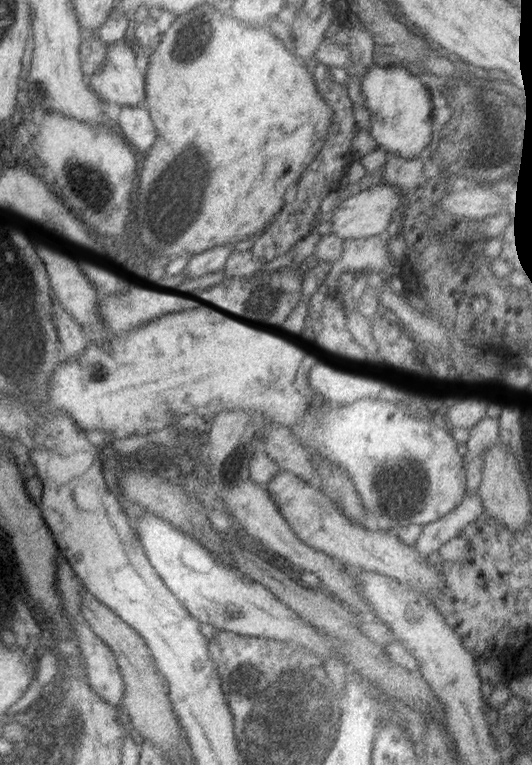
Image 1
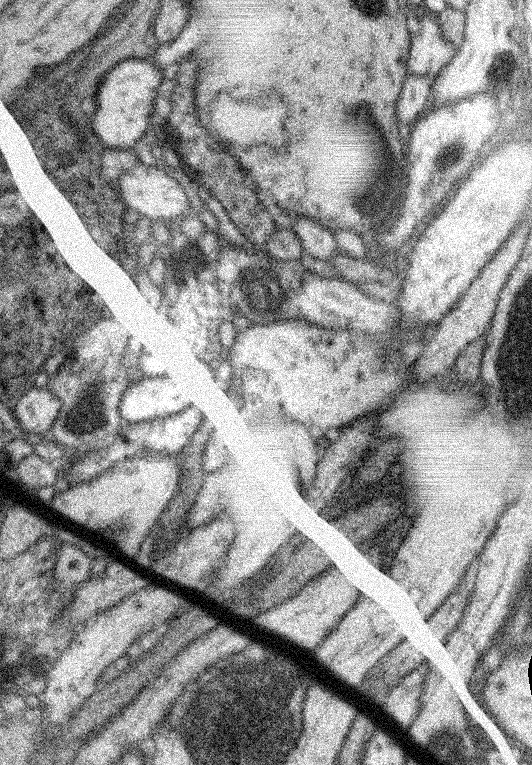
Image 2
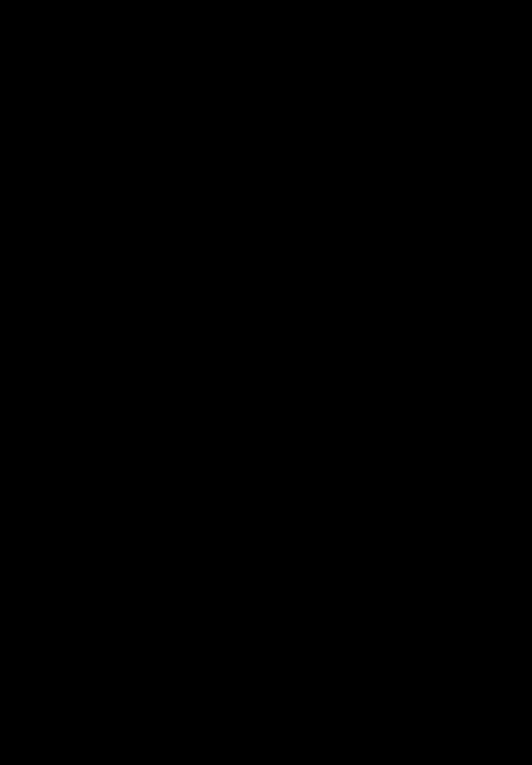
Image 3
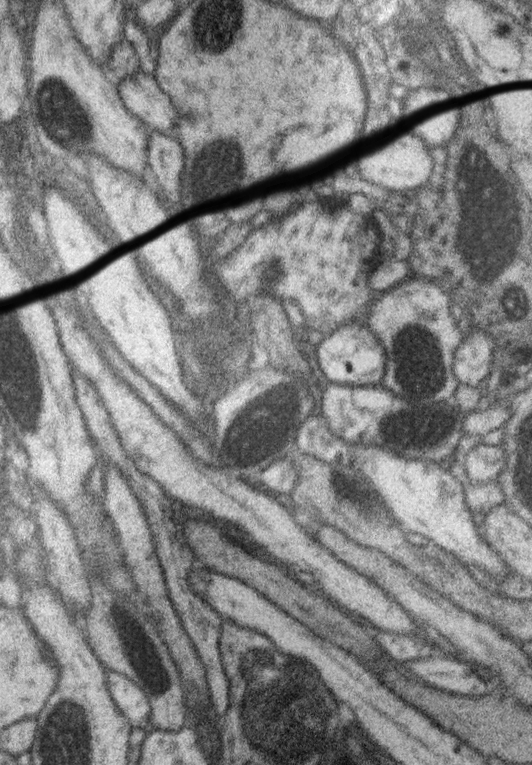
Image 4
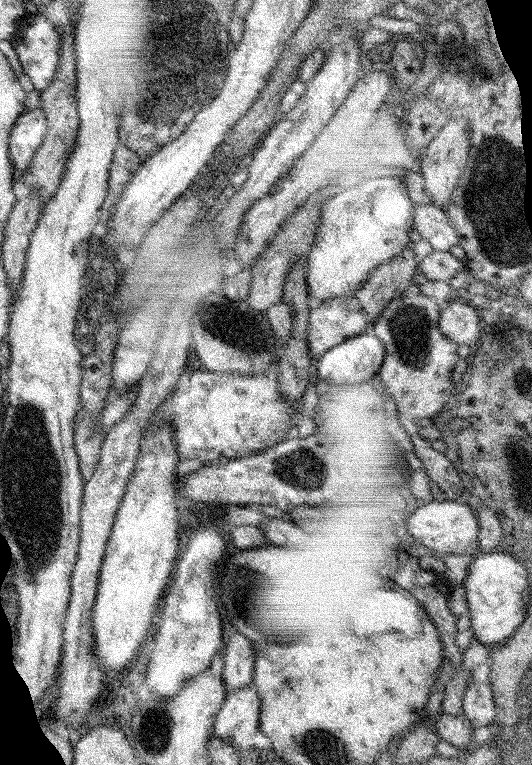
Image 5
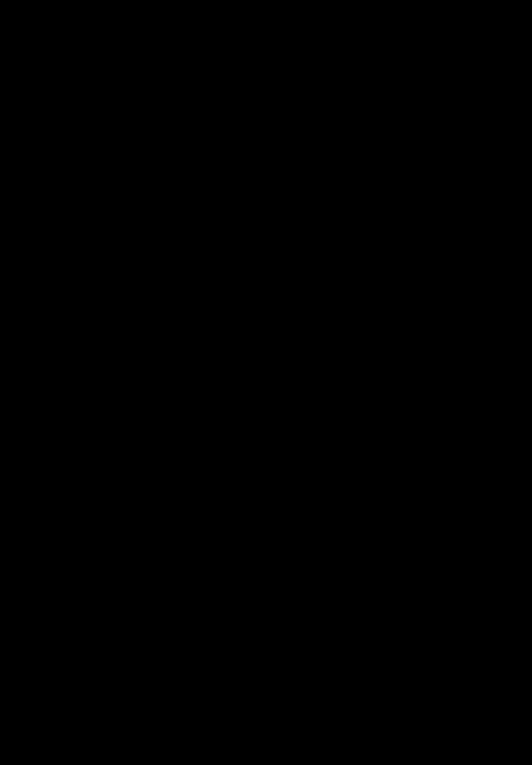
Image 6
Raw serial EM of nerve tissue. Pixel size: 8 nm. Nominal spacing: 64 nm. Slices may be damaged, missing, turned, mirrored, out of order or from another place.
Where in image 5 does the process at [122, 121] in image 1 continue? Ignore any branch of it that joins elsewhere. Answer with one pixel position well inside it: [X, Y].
[240, 653]

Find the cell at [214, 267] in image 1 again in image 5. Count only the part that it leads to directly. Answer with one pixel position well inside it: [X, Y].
[283, 531]

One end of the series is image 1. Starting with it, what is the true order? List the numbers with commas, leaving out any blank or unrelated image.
1, 2, 5, 4

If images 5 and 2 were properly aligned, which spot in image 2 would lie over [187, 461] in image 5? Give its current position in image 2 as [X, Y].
[361, 340]

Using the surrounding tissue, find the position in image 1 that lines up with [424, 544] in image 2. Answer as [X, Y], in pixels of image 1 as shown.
[111, 531]

